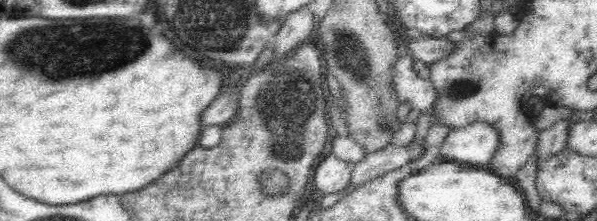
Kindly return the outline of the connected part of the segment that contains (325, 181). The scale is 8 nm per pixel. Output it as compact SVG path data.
M329 155L316 168L313 181L321 195L340 192L350 184L350 164Z

